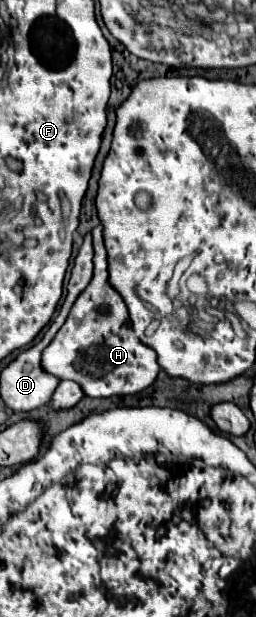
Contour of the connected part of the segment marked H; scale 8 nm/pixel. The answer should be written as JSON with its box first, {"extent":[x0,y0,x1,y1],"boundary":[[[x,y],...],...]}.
{"extent":[42,225,160,397],"boundary":[[[100,225],[92,231],[92,237],[94,277],[76,299],[66,323],[42,353],[42,369],[58,379],[76,381],[86,397],[136,395],[154,383],[160,367],[156,363],[154,351],[138,343],[138,337],[134,335],[134,331],[130,331],[126,305],[108,283],[108,263]]]}

